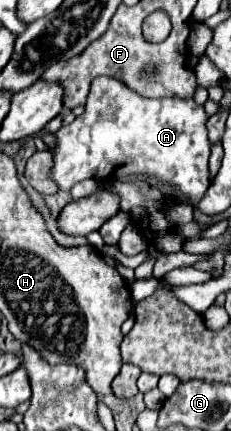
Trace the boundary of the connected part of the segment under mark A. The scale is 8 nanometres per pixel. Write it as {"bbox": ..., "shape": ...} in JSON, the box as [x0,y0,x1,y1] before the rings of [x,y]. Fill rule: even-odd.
{"bbox":[51,77,211,205],"shape":[[[97,77],[91,85],[85,113],[55,133],[57,147],[53,149],[55,165],[51,179],[59,189],[69,191],[83,179],[107,181],[147,173],[175,185],[187,197],[189,205],[199,203],[209,187],[207,161],[211,145],[205,127],[207,119],[205,109],[193,99],[149,99],[133,93],[133,89],[113,77]]]}

